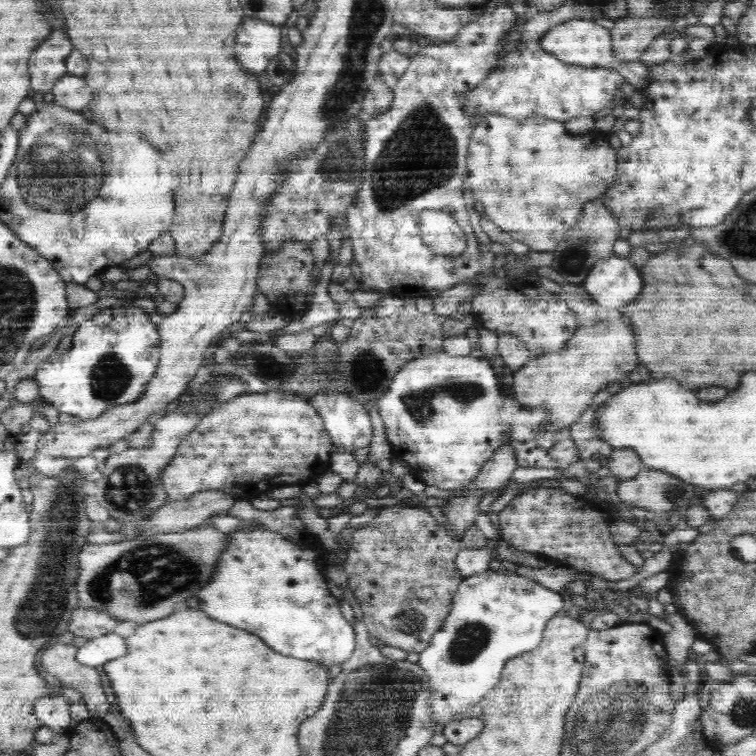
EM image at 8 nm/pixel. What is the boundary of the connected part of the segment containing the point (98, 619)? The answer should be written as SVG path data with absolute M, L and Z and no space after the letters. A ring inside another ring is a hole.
M82 607L72 611L67 631L72 632L78 638L93 639L116 630L118 624L118 620L108 613Z

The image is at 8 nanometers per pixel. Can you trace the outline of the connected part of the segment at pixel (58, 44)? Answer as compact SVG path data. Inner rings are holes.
M54 32L36 48L28 68L31 88L36 93L50 92L52 85L66 72L66 58L72 52L72 42L64 32Z

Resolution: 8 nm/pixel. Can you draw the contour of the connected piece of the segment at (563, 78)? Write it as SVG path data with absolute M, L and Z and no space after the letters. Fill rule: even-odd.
M540 40L531 41L522 52L510 50L502 70L492 72L476 88L470 89L472 92L464 98L464 110L472 114L502 114L513 119L548 117L564 123L578 116L592 117L604 110L625 81L618 71L612 69L566 64L544 52Z

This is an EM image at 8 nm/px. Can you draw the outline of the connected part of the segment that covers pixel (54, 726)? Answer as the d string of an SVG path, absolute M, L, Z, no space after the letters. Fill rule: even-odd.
M61 693L55 696L44 696L34 703L34 713L41 726L48 726L55 733L68 732L71 721L71 703Z

